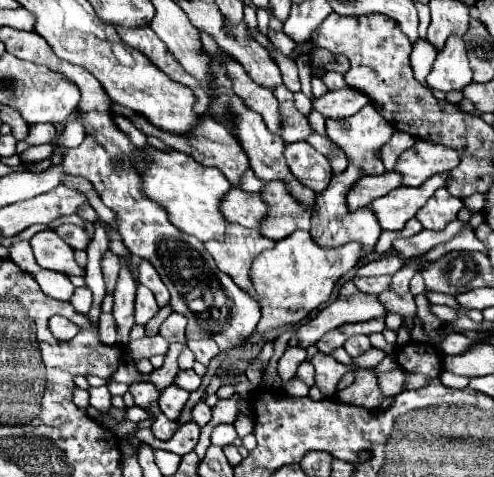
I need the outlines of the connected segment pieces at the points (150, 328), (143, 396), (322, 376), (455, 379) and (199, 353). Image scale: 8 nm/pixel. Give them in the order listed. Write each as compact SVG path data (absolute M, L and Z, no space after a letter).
M170 305L160 307L160 311L154 315L154 319L148 321L148 325L146 325L146 335L156 335L158 329L160 329L160 325L162 325L162 321L164 321L170 313L172 313L172 307L170 307Z
M136 383L136 385L130 385L130 393L134 395L134 401L136 401L138 407L148 409L155 416L161 413L158 406L160 394L154 383Z
M320 351L312 357L312 365L316 367L316 385L320 387L324 397L330 397L330 393L336 391L340 377L346 373L346 367L340 365L332 355Z
M444 371L443 373L440 376L440 380L447 387L452 389L464 389L469 384L470 379L467 377L454 375L447 371Z
M200 339L200 341L188 341L188 347L192 349L192 353L196 355L196 361L200 361L200 363L204 363L204 365L208 365L210 363L210 359L214 357L214 355L218 355L218 347L216 347L216 343L212 343L212 339Z

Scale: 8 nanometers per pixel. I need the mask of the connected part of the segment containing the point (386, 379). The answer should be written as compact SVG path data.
M402 369L384 373L384 375L380 375L378 383L380 383L380 389L384 391L384 395L394 397L394 395L398 395L404 389L404 385L406 385L406 373Z

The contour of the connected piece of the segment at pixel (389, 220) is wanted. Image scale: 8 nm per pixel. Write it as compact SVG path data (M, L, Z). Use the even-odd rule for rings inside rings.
M440 173L428 179L426 183L422 183L420 187L402 185L390 191L388 195L372 201L370 207L376 211L380 227L388 231L404 229L406 221L412 219L418 213L418 209L432 197L432 193L446 185L446 181L448 181L448 175Z

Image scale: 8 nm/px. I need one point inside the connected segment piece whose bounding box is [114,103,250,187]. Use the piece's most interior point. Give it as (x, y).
(213, 145)

